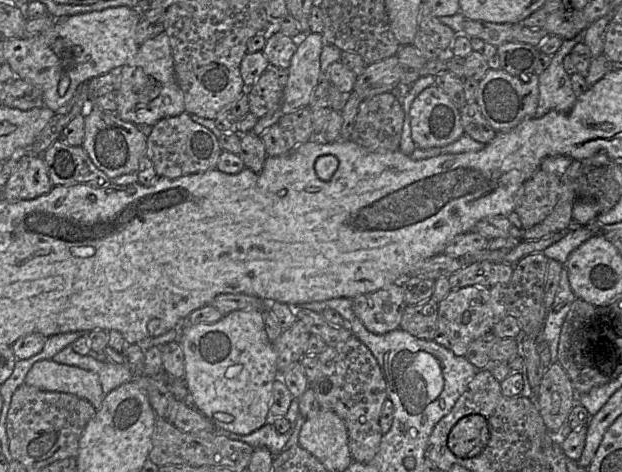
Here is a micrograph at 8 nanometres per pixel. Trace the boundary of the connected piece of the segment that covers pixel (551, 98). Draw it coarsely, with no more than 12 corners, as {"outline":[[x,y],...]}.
{"outline":[[584,35],[563,41],[539,76],[534,118],[568,113],[577,96],[563,60]]}

